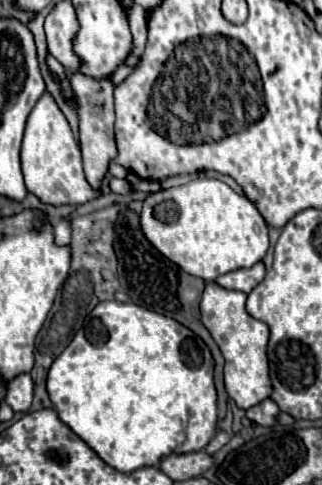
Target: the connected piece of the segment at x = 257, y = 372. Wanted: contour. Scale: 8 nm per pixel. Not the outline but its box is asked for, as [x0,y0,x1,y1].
[201,282,271,410]

